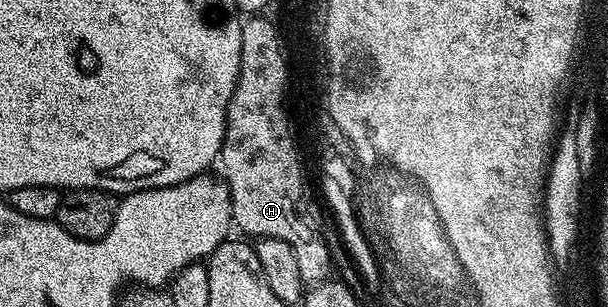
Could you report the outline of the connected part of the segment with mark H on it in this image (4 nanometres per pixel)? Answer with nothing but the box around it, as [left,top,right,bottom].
[219,25,330,286]

